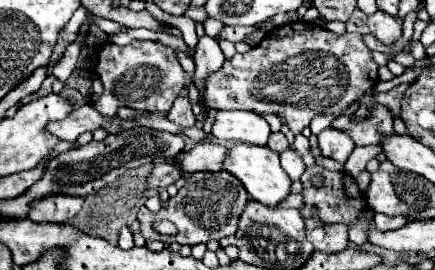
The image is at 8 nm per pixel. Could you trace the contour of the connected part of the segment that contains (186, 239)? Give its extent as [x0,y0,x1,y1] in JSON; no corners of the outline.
[138,171,248,245]

